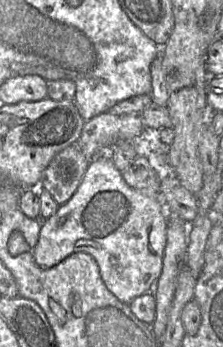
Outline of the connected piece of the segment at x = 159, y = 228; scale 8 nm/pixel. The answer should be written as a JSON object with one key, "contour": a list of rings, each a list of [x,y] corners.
{"contour":[[[97,156],[90,162],[71,199],[60,205],[51,217],[42,220],[39,239],[33,250],[34,260],[41,269],[50,269],[74,253],[87,253],[97,262],[106,287],[121,302],[129,304],[154,288],[162,273],[168,219],[169,213],[162,198],[149,197],[131,188],[110,156]]]}

